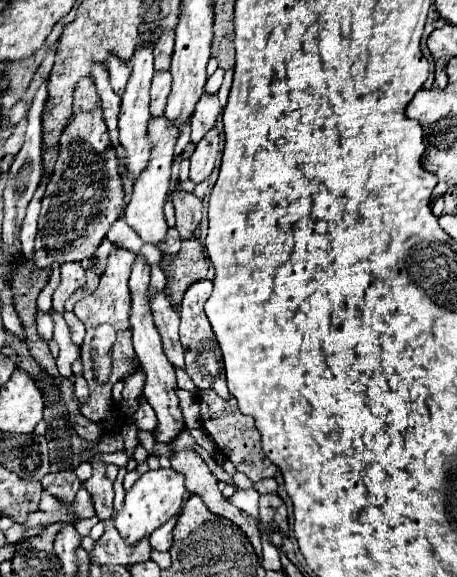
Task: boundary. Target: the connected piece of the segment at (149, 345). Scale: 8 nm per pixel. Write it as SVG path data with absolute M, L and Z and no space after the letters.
M136 254L134 266L132 266L132 276L130 276L130 292L132 292L132 342L134 342L134 350L136 356L142 364L142 370L146 372L146 388L144 388L144 396L148 398L148 404L154 408L156 416L158 416L158 428L154 432L154 440L162 442L162 444L170 444L178 438L178 434L182 430L186 430L184 424L184 416L182 416L182 408L180 408L180 400L176 396L178 390L178 382L176 382L176 374L174 374L174 366L170 364L170 360L166 358L164 350L162 350L162 342L160 342L160 334L154 328L154 320L152 320L152 312L148 308L146 302L146 290L150 284L150 266L144 260L144 256Z

